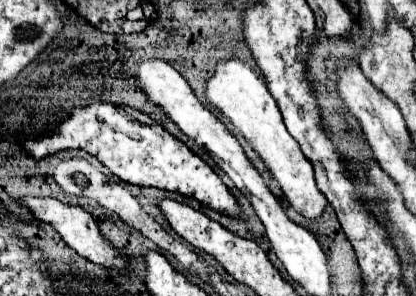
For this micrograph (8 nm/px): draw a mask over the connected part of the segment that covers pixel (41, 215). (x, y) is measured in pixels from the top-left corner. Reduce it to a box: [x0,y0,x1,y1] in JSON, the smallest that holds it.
[20,197,124,269]

